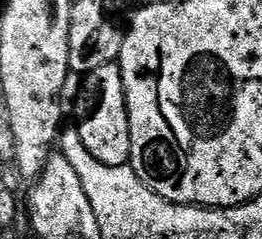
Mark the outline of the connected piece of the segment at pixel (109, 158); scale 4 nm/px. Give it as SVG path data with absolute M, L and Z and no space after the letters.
M112 62L105 66L97 66L92 72L86 73L84 80L87 81L84 82L83 89L79 92L79 121L77 121L77 127L85 150L89 150L89 154L93 154L93 158L97 158L97 162L105 162L105 166L128 166L131 159L129 114L127 113L127 95L123 85L123 75L118 63Z

